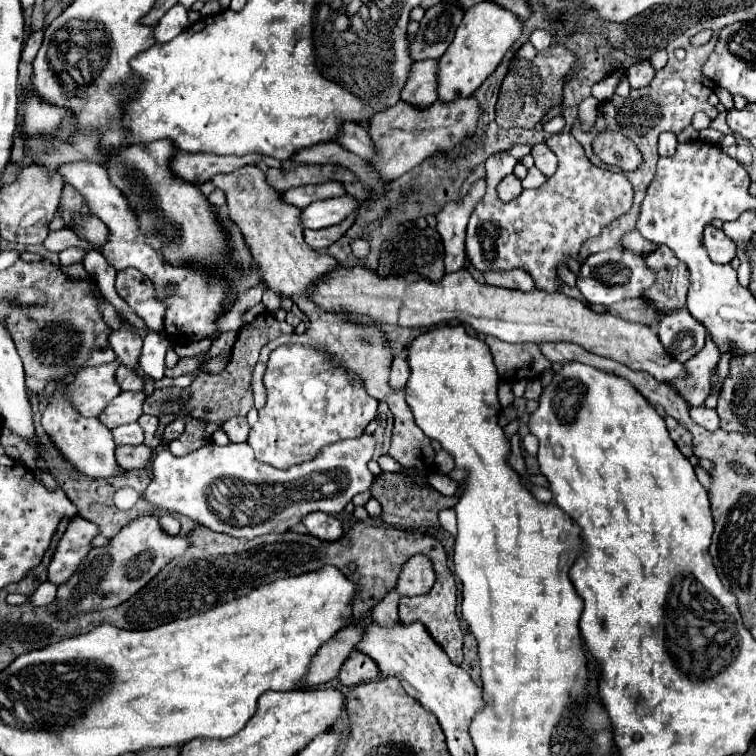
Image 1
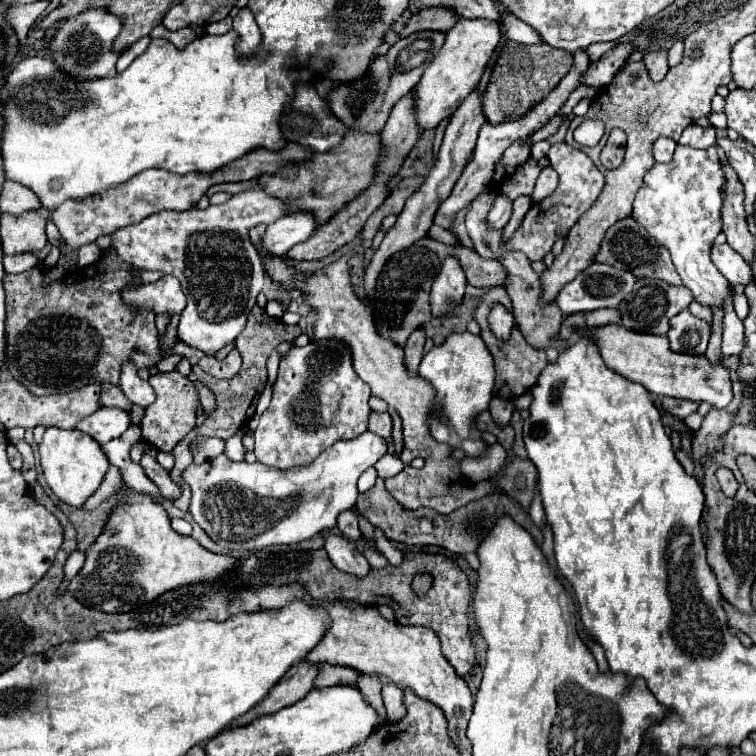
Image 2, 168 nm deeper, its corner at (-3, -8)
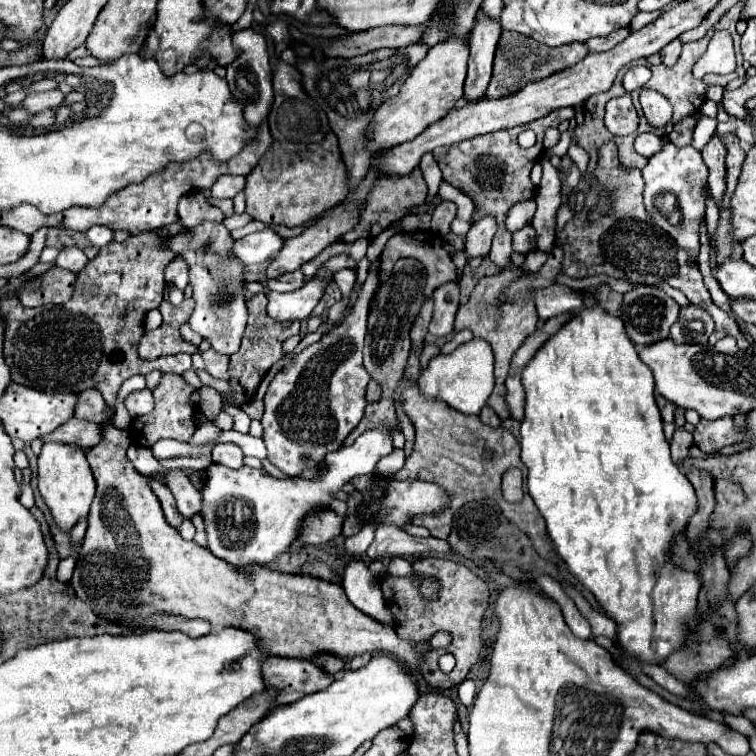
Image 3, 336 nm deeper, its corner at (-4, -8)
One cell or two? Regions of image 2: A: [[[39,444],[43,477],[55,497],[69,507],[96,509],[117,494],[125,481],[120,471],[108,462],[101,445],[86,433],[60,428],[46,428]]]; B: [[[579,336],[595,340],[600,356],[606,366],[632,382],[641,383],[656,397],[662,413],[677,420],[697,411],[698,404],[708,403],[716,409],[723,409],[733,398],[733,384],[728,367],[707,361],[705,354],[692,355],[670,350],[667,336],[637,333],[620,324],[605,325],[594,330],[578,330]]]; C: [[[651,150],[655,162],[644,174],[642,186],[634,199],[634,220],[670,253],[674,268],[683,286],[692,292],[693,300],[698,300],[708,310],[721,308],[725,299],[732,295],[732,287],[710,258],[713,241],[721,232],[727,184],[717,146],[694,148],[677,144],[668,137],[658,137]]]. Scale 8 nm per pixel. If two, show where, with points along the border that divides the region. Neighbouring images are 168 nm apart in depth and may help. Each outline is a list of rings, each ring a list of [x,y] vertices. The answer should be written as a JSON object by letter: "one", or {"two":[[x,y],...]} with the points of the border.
{"A":{"two":[[110,465],[103,475],[101,483],[83,503],[83,507]]},"B":{"two":[[656,399],[670,396],[691,400],[697,404]]},"C":{"two":[[677,144],[674,147],[670,160],[667,162],[655,162]]}}

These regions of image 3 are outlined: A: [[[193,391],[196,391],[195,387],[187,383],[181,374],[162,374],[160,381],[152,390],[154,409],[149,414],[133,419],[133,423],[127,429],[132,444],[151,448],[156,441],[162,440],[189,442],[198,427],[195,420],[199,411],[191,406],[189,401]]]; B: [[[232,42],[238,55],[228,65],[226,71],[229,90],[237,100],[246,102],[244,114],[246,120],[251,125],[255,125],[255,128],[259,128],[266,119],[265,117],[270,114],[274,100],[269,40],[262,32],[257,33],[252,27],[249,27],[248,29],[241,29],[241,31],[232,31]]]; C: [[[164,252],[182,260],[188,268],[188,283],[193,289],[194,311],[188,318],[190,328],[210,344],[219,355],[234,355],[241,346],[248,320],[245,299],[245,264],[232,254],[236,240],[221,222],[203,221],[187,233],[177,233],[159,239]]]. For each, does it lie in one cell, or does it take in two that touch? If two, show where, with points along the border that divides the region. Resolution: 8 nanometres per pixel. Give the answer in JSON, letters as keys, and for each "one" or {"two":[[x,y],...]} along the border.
{"A":"one","B":"one","C":"one"}

